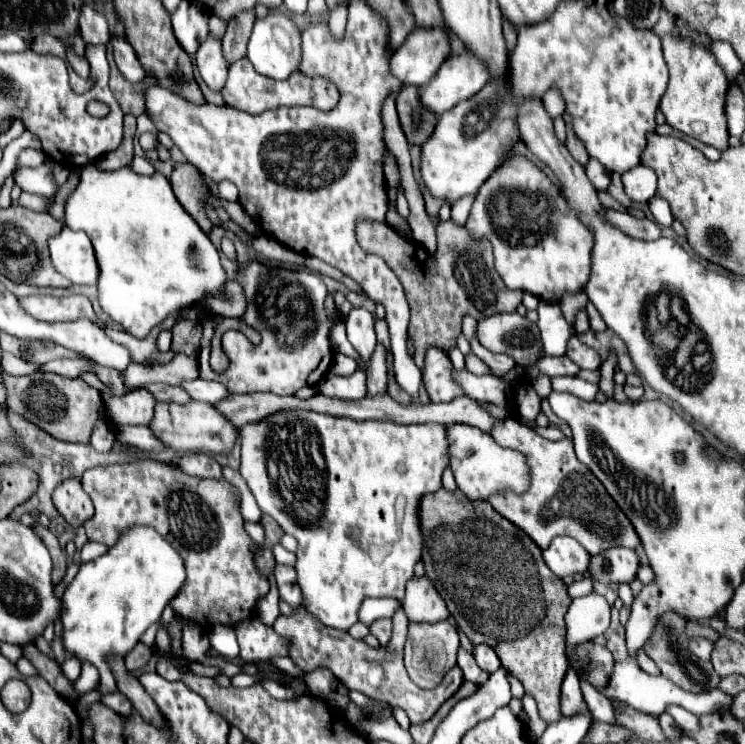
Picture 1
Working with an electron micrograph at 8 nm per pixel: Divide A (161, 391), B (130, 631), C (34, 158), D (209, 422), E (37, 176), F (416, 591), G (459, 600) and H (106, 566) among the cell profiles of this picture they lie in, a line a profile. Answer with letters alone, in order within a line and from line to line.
A
B H
C
D
E
F
G

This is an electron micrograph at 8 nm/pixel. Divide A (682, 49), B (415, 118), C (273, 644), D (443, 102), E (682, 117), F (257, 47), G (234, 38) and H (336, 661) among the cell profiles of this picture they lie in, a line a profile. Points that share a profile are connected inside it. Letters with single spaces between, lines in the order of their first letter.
A E
B
C
D
F
G
H

